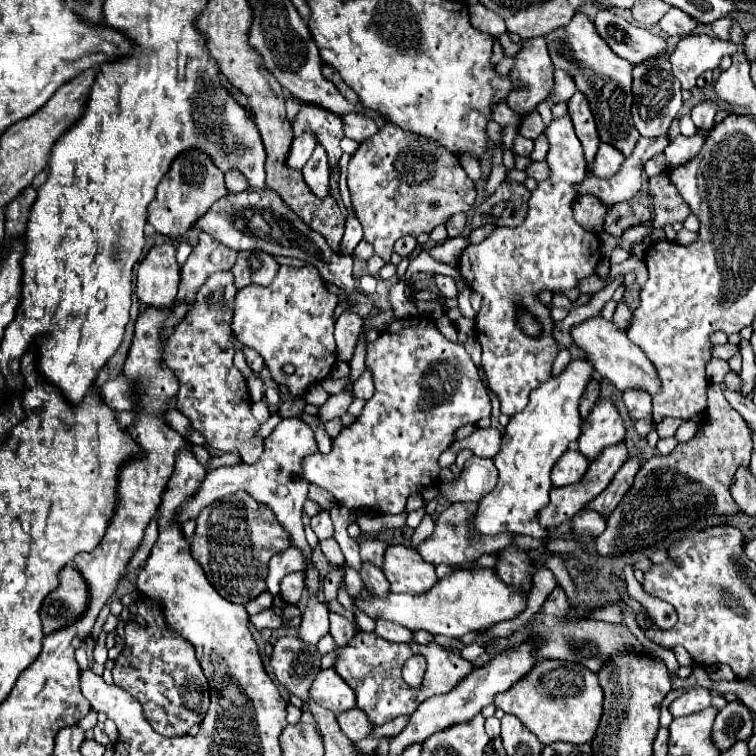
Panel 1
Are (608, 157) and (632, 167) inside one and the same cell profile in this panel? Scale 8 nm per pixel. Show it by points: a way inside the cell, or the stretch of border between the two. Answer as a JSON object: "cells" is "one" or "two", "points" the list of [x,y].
{"cells":"two","points":[[588,173],[591,173],[593,176],[596,177],[612,177],[612,175],[615,175],[620,170],[622,163],[625,161],[625,157]]}

